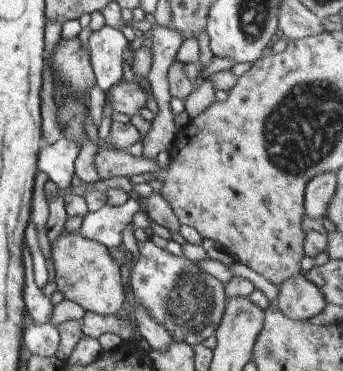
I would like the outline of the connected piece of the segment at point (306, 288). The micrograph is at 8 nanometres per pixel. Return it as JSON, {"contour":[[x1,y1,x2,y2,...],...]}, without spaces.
{"contour":[[301,274,284,280,278,288,278,297,273,305,292,322,305,322,307,319,320,314,327,304,322,292]]}

